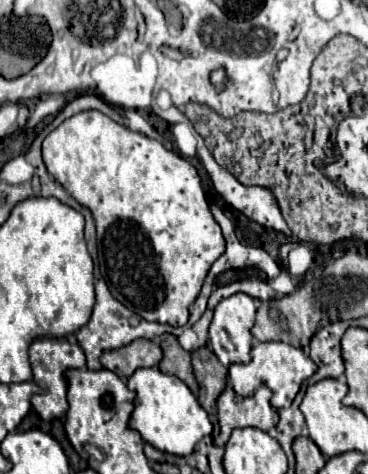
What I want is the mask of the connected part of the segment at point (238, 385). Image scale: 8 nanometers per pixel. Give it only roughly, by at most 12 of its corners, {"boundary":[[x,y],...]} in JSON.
{"boundary":[[262,342],[248,364],[230,366],[236,394],[272,390],[290,406],[316,364],[302,348]]}

